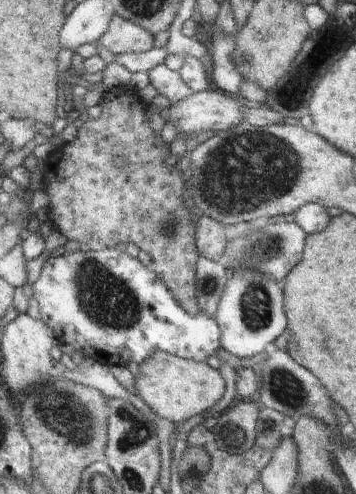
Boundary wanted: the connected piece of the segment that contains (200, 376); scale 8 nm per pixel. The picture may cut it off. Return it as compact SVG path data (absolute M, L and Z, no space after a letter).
M155 354L139 366L135 389L137 397L142 399L153 413L180 426L197 413L205 413L215 406L224 396L226 383L218 369L213 369L206 362L170 354Z

